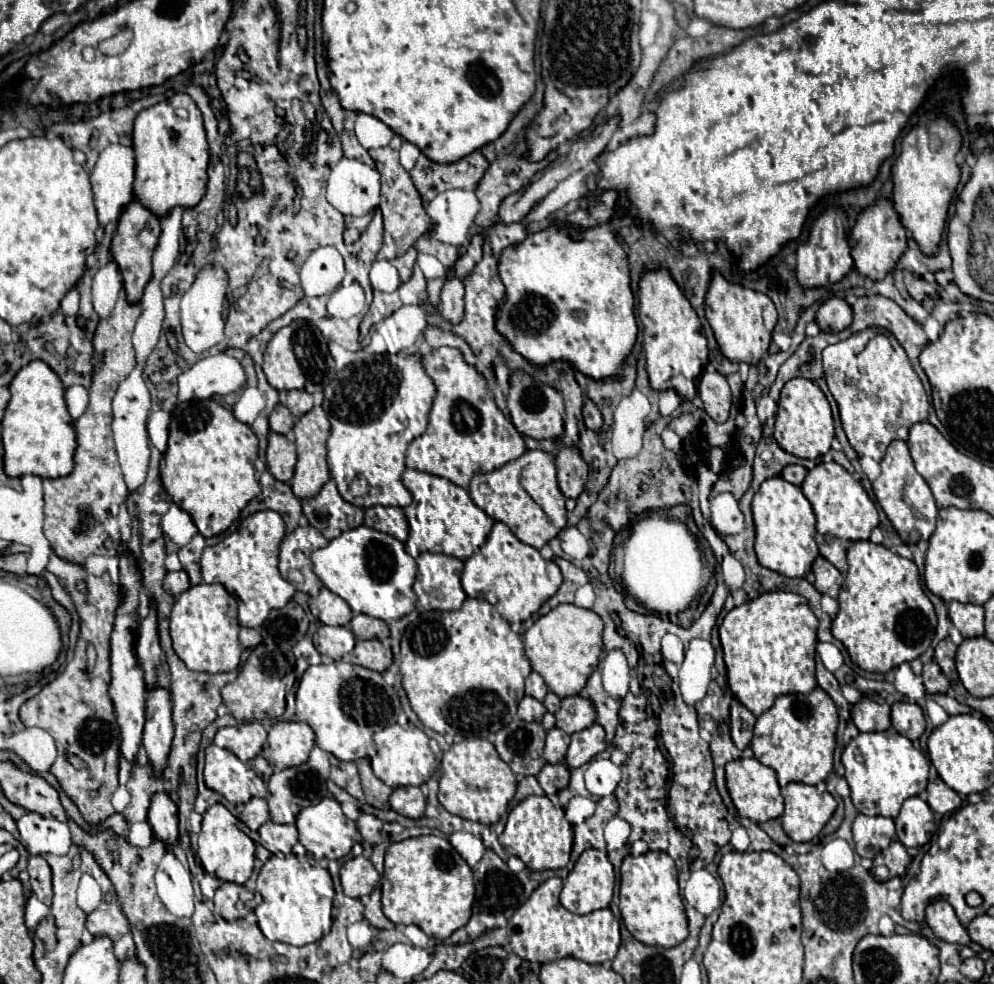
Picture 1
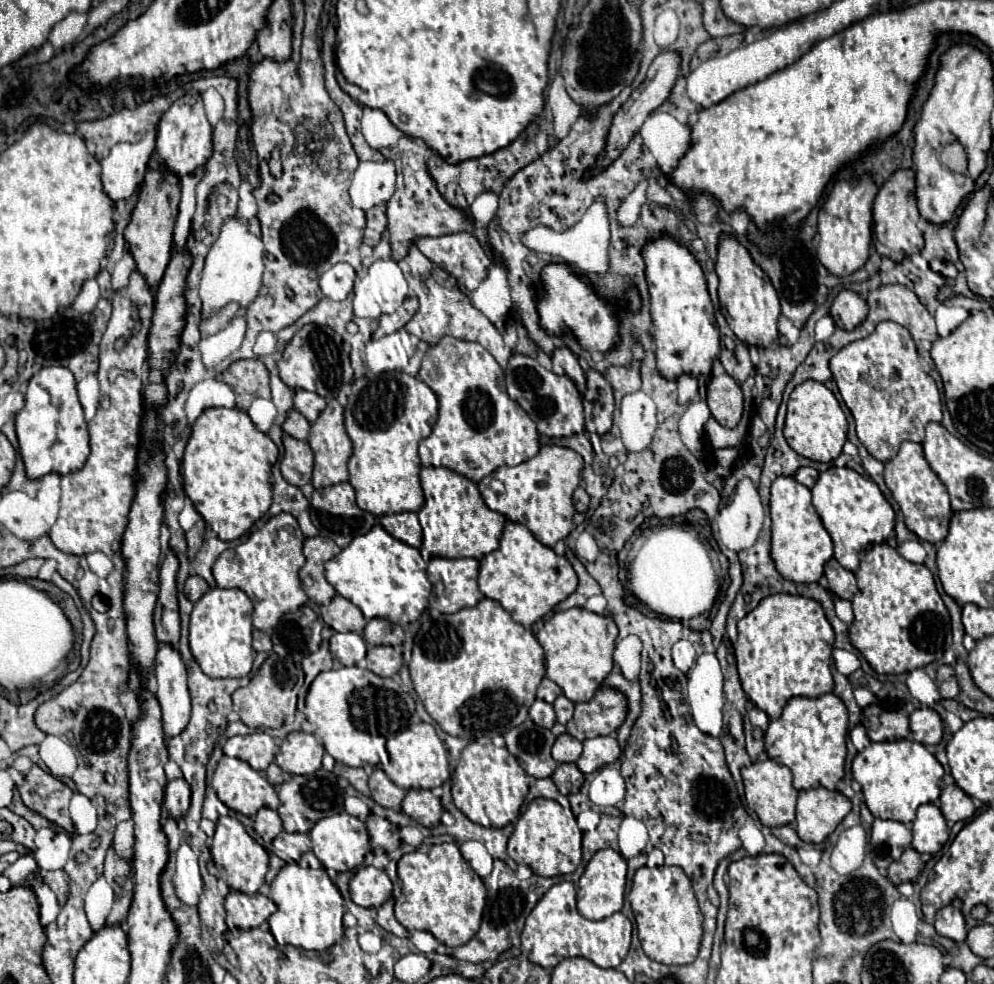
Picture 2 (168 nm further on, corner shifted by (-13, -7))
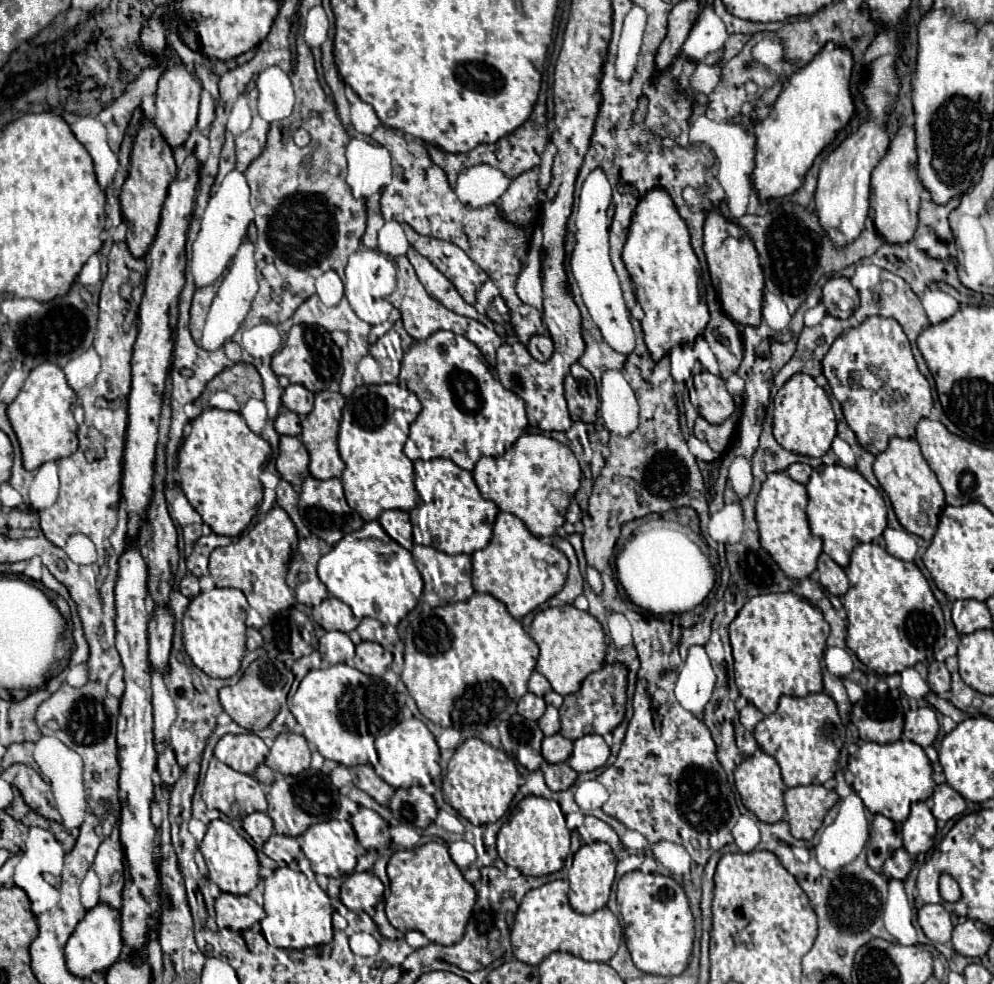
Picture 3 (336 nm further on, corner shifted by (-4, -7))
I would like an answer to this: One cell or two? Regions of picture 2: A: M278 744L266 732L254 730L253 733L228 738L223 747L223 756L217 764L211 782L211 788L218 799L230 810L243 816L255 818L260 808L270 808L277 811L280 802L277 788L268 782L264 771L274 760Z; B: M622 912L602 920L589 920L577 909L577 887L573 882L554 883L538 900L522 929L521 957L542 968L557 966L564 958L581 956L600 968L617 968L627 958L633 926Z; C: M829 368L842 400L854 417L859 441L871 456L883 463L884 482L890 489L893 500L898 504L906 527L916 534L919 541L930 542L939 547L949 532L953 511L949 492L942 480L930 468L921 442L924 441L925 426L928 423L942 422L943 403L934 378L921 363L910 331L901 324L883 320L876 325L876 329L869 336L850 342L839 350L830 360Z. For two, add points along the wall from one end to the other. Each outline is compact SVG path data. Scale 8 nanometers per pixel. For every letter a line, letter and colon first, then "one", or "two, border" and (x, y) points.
A: two, border (224, 755), (242, 759), (251, 767), (263, 773)
B: one
C: two, border (920, 443), (905, 440), (899, 446), (897, 452), (883, 463)

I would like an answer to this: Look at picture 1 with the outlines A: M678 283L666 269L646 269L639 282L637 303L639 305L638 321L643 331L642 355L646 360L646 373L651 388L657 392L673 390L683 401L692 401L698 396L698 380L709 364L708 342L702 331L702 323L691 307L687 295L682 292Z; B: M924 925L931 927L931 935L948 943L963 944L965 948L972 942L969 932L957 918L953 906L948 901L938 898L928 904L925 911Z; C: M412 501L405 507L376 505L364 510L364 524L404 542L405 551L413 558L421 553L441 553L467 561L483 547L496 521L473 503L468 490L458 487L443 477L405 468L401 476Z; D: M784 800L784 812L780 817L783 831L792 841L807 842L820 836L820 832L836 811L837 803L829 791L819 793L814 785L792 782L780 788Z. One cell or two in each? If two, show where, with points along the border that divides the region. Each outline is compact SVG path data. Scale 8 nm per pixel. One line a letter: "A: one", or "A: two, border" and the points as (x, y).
A: one
B: one
C: two, border (402, 507), (408, 526), (404, 541)
D: one

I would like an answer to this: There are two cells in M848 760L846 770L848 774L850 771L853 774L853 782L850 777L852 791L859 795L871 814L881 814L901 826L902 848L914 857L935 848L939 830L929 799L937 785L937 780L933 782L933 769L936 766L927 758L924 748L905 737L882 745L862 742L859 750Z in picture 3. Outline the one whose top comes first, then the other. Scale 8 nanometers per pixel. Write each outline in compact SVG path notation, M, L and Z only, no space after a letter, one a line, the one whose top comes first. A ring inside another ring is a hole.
M905 737L897 740L897 742L882 745L877 744L877 742L862 742L859 750L849 756L848 760L849 764L846 770L848 774L850 771L853 774L853 782L850 777L852 791L859 795L864 806L866 806L866 810L873 815L881 814L881 816L885 816L885 818L889 818L892 822L900 825L909 817L912 804L919 801L929 801L934 794L937 780L933 782L933 769L936 766L927 758L924 748L921 748L915 742L911 742L911 740L905 739Z
M919 801L911 805L909 817L900 824L902 831L902 848L909 855L916 856L919 853L927 853L937 844L936 834L939 831L936 825L936 819L933 816L929 801Z

